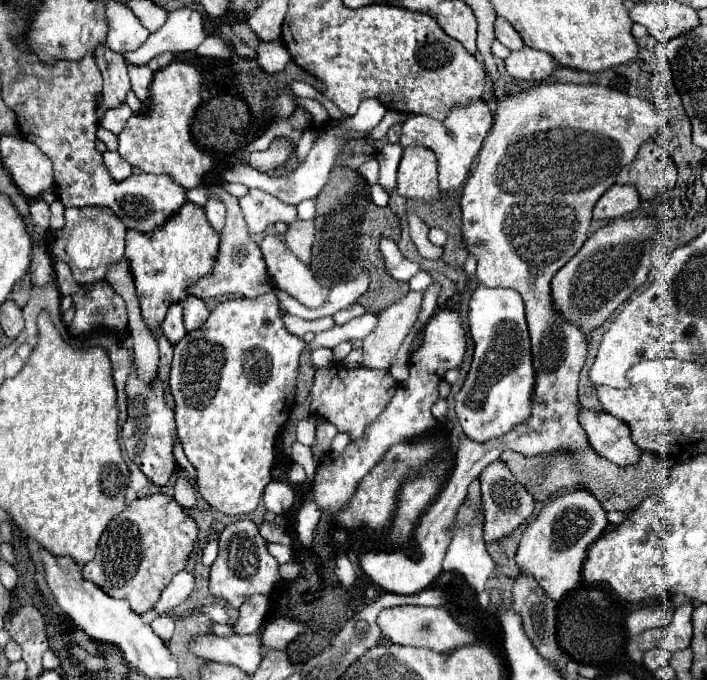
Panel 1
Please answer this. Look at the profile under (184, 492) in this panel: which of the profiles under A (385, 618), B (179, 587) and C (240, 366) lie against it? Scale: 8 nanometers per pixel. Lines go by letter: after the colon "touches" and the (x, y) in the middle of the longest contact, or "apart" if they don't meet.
A: apart
B: apart
C: touches (195, 487)

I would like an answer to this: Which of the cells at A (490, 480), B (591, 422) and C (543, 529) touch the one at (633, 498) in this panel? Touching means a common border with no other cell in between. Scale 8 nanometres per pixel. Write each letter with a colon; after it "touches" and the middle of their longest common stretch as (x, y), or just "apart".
A: touches (516, 480)
B: touches (612, 462)
C: touches (583, 488)

